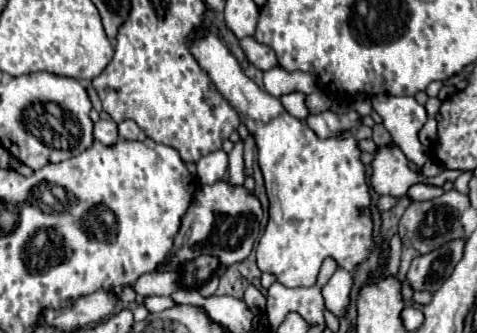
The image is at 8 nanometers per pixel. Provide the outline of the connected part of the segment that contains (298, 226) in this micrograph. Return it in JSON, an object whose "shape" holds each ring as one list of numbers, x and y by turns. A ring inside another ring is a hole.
{"shape":[[195,28,187,36,187,48,191,50,193,58,199,62,199,66,207,72,213,86,223,94,223,98,239,112,241,122,255,134,257,140,257,154,259,154,259,166,265,178,265,188,269,196,269,224,267,230,257,246,257,266,261,272,271,272,277,276,277,282,295,288,295,286,315,286,317,274,321,268,321,262,331,256,337,260,337,272,333,278,323,286,321,294,325,300,325,306,335,314,343,314,349,304,349,292,353,286,353,272,355,266,367,258,371,236,373,236,373,220,369,214,371,206,371,194,369,186,365,182,365,166,361,164,359,156,361,150,357,148,357,140,351,132,347,132,341,138,327,138,319,140,315,132,299,118,293,118,285,108,281,106,279,98,273,98,265,90,261,90,253,80,249,80,237,58,229,52,221,36,205,28]]}

